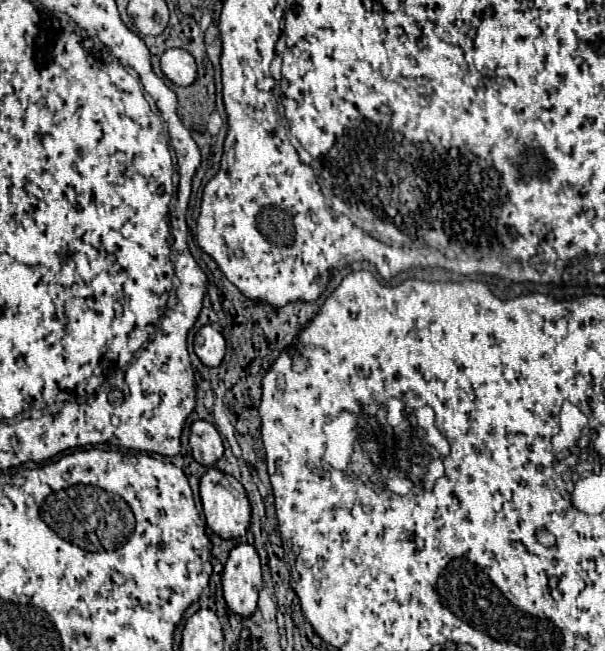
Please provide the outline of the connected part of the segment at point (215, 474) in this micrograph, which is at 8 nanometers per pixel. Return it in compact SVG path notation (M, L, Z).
M209 468L199 482L201 502L207 526L219 534L221 538L237 538L243 536L249 528L251 506L243 492L243 488L235 488L235 492L221 486L223 472Z

